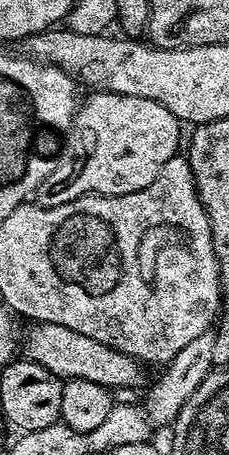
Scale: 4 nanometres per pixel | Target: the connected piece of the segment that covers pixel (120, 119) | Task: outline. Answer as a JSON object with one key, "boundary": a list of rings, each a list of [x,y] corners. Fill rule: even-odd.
{"boundary":[[[94,90],[91,96],[79,103],[72,121],[74,128],[74,156],[78,160],[70,160],[63,172],[47,175],[47,178],[36,193],[36,202],[42,208],[60,206],[64,202],[72,202],[76,198],[93,194],[95,196],[119,196],[132,194],[136,190],[144,190],[168,158],[179,155],[178,128],[180,121],[167,108],[160,106],[160,102],[152,102],[148,98],[132,98],[128,94],[116,94]]]}

